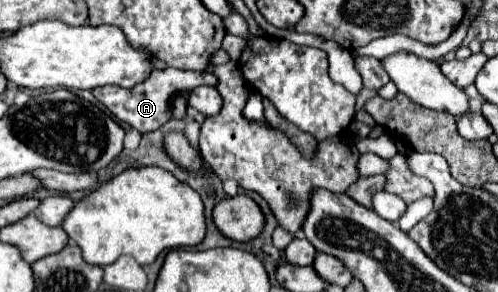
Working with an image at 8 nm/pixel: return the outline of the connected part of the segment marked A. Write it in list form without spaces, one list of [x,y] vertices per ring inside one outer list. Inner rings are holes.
[[[164,69],[164,71],[152,71],[152,75],[138,83],[132,89],[124,89],[124,87],[98,87],[94,89],[94,97],[104,103],[120,121],[128,123],[130,127],[138,129],[140,133],[150,133],[160,129],[168,119],[170,119],[170,111],[168,111],[168,103],[174,95],[182,93],[182,91],[190,91],[198,85],[216,85],[216,79],[210,71],[180,71],[180,69]]]

